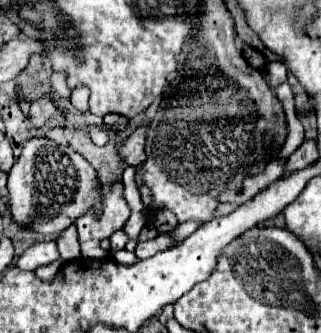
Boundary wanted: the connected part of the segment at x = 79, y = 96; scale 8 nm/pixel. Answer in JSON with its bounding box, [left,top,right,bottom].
[71,86,89,112]

